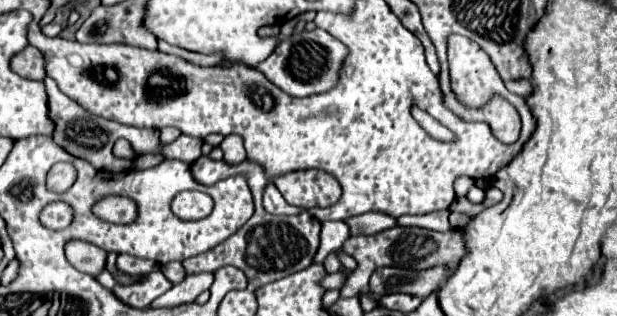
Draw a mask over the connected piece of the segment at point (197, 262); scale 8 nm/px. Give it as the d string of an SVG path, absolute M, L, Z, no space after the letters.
M200 156L192 164L192 174L196 178L196 182L200 182L204 186L212 186L218 180L224 180L224 178L228 178L232 174L240 174L240 172L246 174L249 188L252 190L254 204L256 204L254 216L238 232L234 232L230 238L226 238L222 244L210 248L204 254L186 258L182 262L186 274L216 272L216 270L220 270L224 266L236 266L248 276L250 286L258 288L260 284L274 282L274 280L290 276L290 274L294 274L298 270L308 268L312 264L310 260L316 254L318 244L320 244L320 222L316 218L312 218L308 212L302 212L298 216L274 216L274 214L264 212L262 198L266 182L270 182L270 180L266 176L266 170L260 164L244 160L244 162L236 164L236 166L232 166L232 164L224 162L224 160L218 160L218 162L210 160L208 156Z

